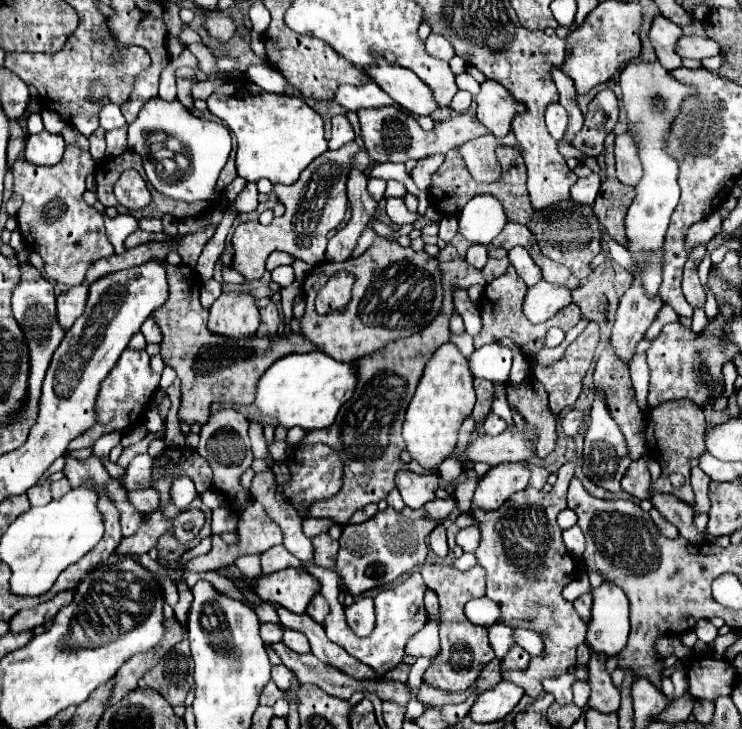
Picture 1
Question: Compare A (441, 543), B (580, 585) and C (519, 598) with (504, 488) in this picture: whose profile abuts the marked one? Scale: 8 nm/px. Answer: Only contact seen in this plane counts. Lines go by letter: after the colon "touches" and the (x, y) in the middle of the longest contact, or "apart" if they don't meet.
A: apart
B: apart
C: touches (503, 502)

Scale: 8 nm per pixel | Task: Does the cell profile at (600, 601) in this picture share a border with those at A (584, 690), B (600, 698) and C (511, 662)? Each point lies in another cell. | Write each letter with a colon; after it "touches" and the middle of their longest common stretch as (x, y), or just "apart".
A: apart
B: touches (599, 652)
C: apart

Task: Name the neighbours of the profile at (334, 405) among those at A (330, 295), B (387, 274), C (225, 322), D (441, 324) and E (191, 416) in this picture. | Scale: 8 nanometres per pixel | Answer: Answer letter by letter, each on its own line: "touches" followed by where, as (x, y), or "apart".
A: apart
B: touches (333, 357)
C: apart
D: touches (343, 404)
E: touches (276, 361)

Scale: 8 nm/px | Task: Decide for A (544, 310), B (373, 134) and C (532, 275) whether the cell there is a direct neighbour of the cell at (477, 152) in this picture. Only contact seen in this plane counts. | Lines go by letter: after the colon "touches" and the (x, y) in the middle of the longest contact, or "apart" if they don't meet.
A: apart
B: touches (472, 139)
C: apart

